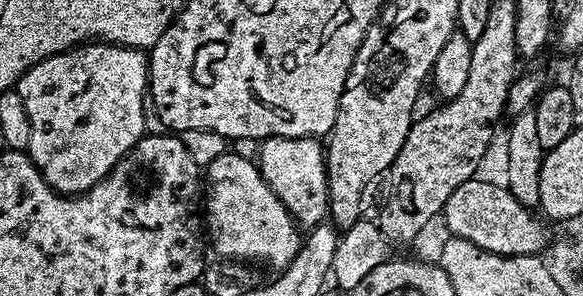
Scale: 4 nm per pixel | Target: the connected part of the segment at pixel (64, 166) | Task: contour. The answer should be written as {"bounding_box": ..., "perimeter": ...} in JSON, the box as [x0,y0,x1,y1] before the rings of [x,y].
{"bounding_box":[16,42,148,196],"perimeter":[[[105,42],[77,45],[36,62],[18,79],[16,91],[24,102],[24,110],[28,110],[28,122],[32,122],[29,158],[50,189],[63,196],[76,196],[96,186],[148,132],[148,56],[140,48]]]}

